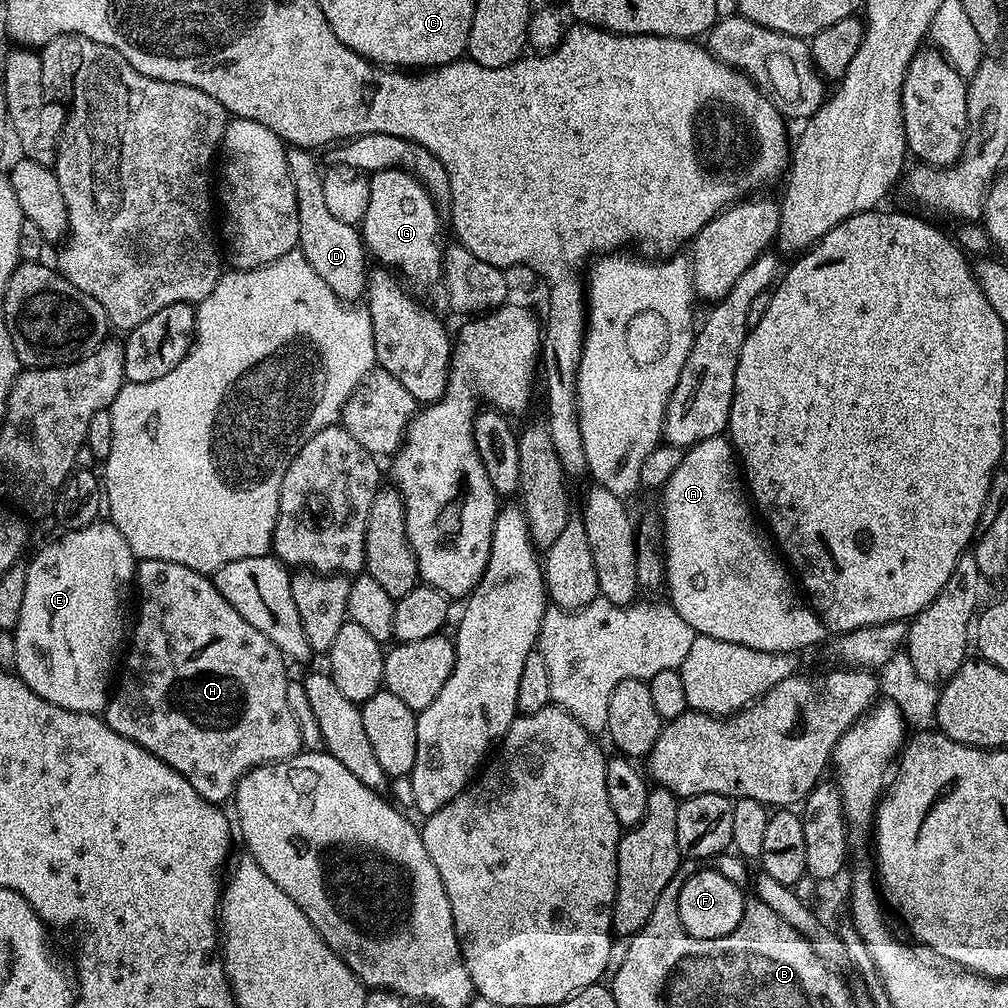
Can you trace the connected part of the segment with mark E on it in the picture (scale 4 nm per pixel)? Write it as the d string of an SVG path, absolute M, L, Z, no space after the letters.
M97 522L60 535L64 536L50 541L32 561L27 561L22 618L18 618L18 626L14 630L14 671L22 682L26 682L26 686L30 686L30 690L34 690L34 694L38 694L38 698L54 702L54 706L62 706L66 710L100 714L108 705L114 673L126 644L124 611L128 608L128 592L130 596L134 588L138 561L126 538L122 538L122 534L111 522Z

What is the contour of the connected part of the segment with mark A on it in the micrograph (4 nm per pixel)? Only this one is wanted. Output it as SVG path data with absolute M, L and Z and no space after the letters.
M723 435L711 436L692 445L683 453L678 468L663 484L662 493L664 493L662 551L664 578L669 596L667 599L673 610L696 631L698 636L734 642L750 650L785 654L797 654L796 652L802 651L803 648L812 648L815 644L823 642L824 636L826 637L824 623L802 599L790 575L789 565L774 547L769 533L762 527L750 503L746 481L731 439Z

